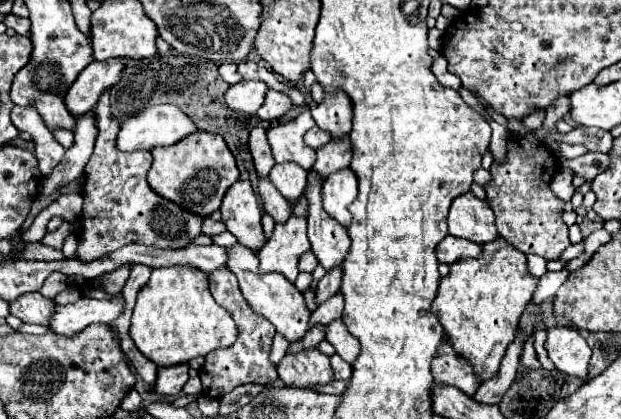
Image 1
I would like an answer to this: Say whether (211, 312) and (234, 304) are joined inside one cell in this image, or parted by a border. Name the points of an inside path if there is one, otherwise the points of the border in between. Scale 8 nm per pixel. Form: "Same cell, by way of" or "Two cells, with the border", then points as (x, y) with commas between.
Two cells, with the border (205, 357), (211, 350), (232, 346), (238, 336), (238, 328), (235, 321), (222, 306), (219, 306), (219, 303), (213, 298), (209, 290), (208, 275)

